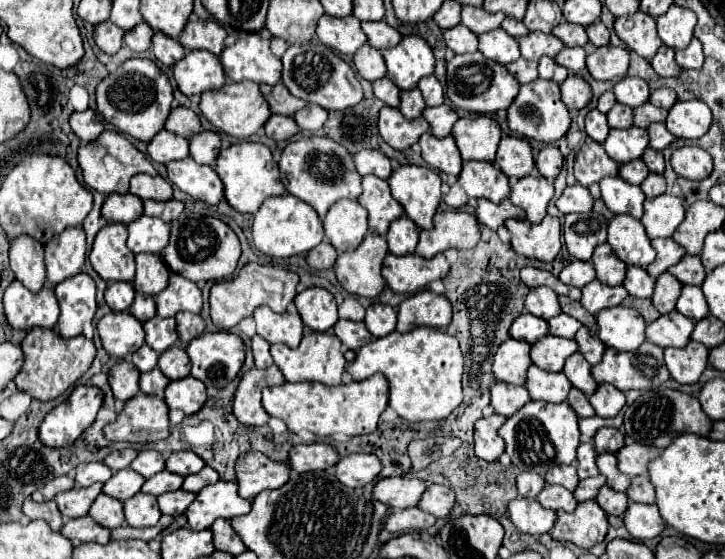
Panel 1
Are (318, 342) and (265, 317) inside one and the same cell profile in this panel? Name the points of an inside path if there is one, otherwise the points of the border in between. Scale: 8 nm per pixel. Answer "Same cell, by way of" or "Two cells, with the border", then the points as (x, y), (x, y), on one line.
Two cells, with the border (271, 346), (276, 343), (283, 343), (289, 348), (296, 349), (300, 345), (306, 330)

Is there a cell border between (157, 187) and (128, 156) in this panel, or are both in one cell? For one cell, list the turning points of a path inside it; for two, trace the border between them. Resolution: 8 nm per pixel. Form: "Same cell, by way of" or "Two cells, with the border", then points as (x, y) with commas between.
Two cells, with the border (129, 192), (129, 184), (134, 175), (139, 175), (140, 173), (145, 173), (151, 175), (152, 177), (159, 175)

